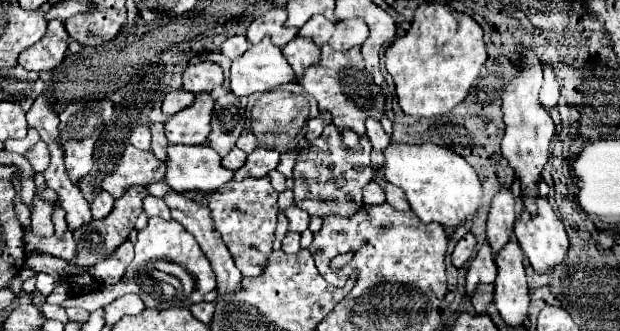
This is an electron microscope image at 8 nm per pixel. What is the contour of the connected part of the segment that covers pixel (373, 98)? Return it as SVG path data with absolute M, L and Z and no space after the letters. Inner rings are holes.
M330 44L322 46L322 54L318 64L312 64L312 68L306 68L302 74L302 80L298 84L316 98L320 112L330 112L332 114L332 124L338 128L350 128L358 132L360 136L366 132L364 130L364 120L368 116L372 118L382 118L384 110L384 96L378 86L370 84L370 72L364 68L364 60L360 54L360 48L354 46L346 52L336 52L330 48Z

